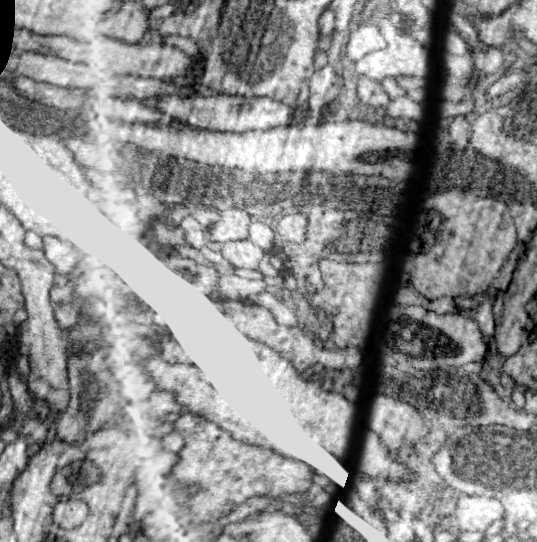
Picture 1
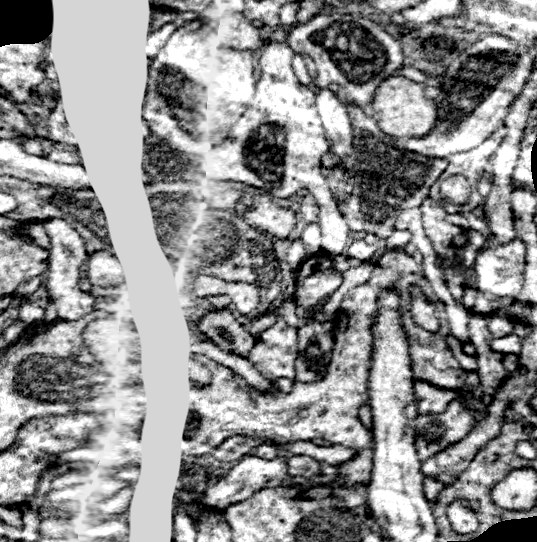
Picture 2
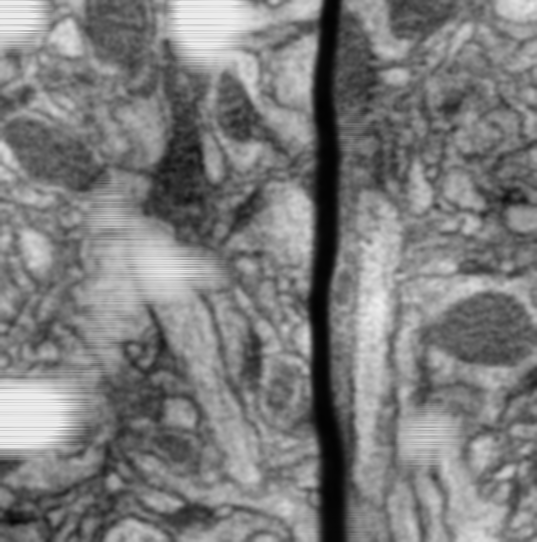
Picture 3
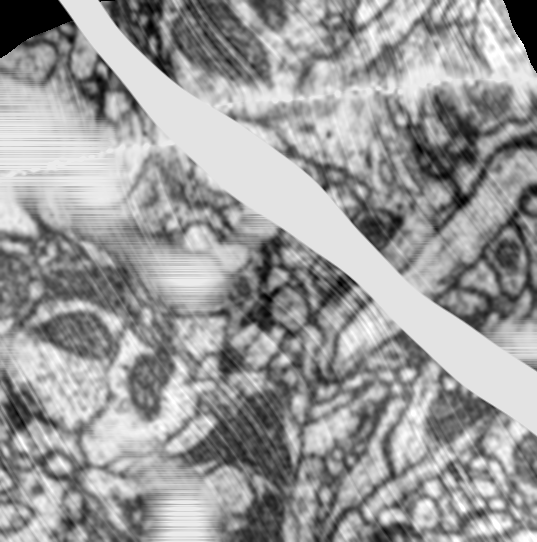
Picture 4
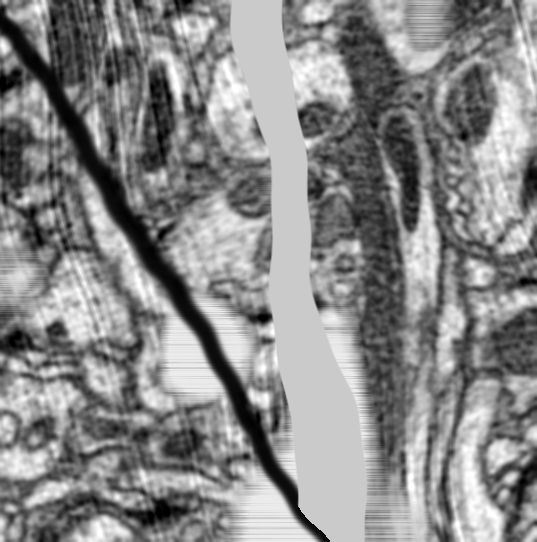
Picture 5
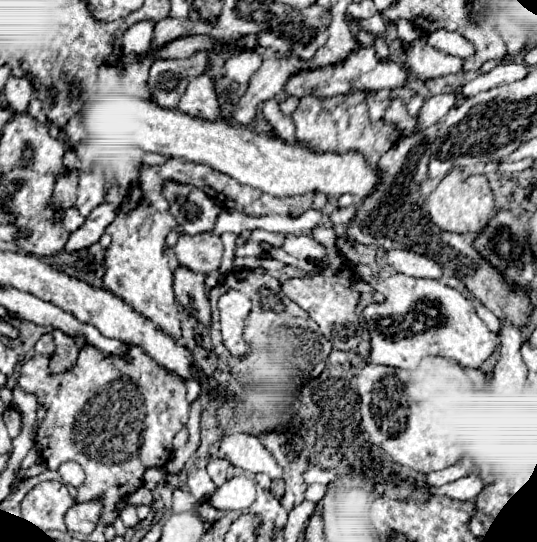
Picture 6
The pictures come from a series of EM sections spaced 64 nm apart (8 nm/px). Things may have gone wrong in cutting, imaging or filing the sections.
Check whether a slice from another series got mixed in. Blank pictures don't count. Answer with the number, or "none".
none

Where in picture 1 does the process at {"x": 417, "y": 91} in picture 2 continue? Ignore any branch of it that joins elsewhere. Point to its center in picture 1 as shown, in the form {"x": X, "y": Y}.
{"x": 399, "y": 423}

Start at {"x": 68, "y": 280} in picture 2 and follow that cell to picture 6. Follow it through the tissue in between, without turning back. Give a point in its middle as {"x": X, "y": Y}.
{"x": 246, "y": 452}

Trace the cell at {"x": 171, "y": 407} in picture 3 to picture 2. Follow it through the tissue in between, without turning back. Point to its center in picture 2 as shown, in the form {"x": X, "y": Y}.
{"x": 429, "y": 399}

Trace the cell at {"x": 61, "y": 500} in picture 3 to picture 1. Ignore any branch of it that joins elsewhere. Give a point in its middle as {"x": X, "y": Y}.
{"x": 1, "y": 538}

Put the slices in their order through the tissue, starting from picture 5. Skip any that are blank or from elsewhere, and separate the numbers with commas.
5, 1, 3, 6, 4, 2

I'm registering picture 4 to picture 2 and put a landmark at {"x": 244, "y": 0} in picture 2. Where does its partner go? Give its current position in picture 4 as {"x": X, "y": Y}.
{"x": 28, "y": 471}

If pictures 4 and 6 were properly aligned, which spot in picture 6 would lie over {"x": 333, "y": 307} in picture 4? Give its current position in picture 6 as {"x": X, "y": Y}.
{"x": 253, "y": 206}

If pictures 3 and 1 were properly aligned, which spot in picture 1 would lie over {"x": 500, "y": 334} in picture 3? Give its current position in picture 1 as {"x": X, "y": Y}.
{"x": 251, "y": 28}

